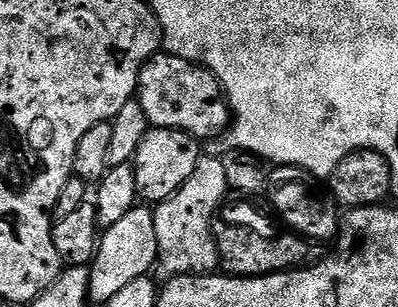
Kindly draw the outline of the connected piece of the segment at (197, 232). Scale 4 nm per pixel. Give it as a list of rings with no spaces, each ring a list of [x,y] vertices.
[[[202,155],[199,163],[195,163],[195,175],[191,175],[191,179],[187,179],[187,183],[183,183],[183,187],[171,195],[171,199],[160,202],[159,229],[163,234],[164,256],[166,253],[173,261],[185,261],[186,274],[213,275],[218,272],[221,256],[213,241],[213,223],[218,216],[217,208],[221,200],[229,192],[221,157]]]

